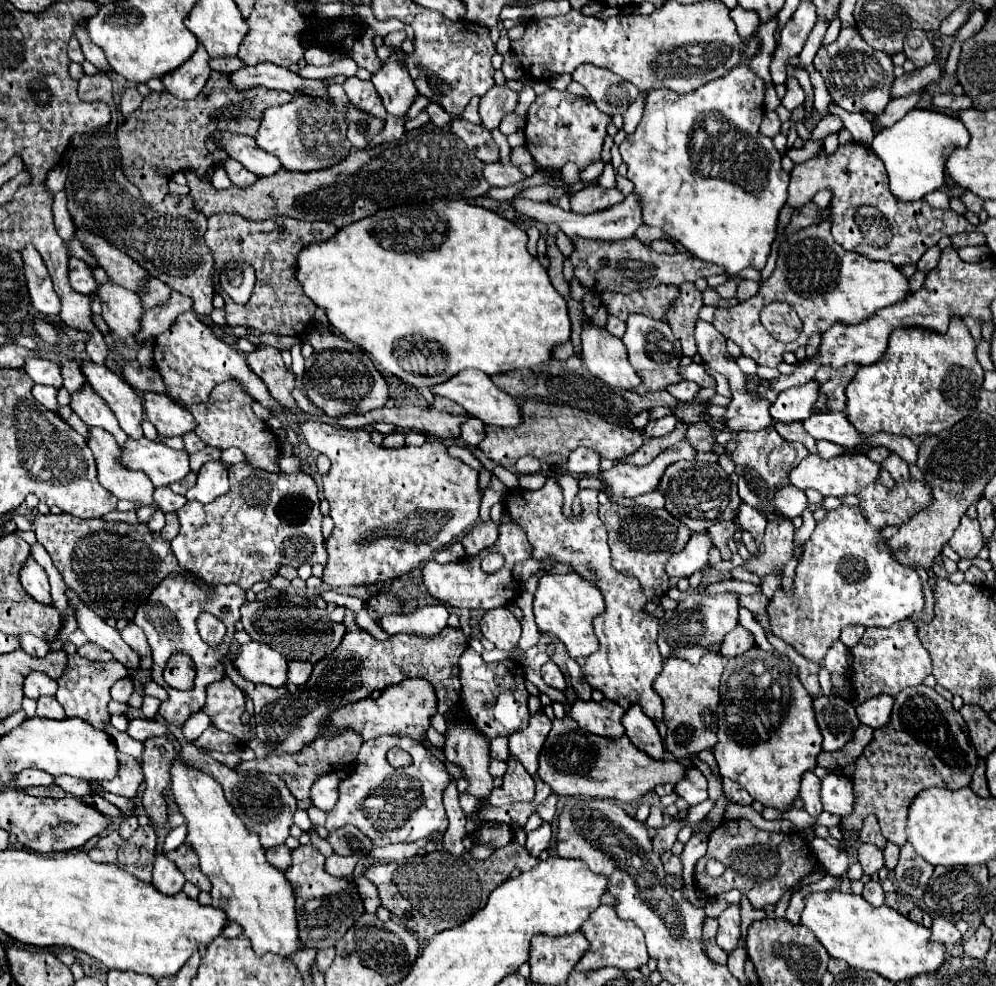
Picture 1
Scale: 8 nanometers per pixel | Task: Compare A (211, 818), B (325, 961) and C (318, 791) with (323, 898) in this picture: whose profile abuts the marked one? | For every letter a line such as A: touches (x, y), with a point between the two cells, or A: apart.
A: touches (295, 908)
B: touches (325, 947)
C: apart

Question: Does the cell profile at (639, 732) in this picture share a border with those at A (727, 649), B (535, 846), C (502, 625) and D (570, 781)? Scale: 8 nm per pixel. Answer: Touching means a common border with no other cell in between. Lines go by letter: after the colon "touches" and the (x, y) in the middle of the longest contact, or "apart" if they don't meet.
A: apart
B: apart
C: apart
D: touches (641, 750)

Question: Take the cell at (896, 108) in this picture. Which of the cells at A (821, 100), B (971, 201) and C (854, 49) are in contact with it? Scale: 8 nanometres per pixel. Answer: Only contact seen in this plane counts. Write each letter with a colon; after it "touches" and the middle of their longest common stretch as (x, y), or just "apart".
A: apart
B: apart
C: touches (883, 110)

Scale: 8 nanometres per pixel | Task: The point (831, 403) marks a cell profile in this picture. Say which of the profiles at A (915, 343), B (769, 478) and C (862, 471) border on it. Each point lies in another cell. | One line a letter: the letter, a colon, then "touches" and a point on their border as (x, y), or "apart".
A: touches (846, 399)
B: apart
C: apart

